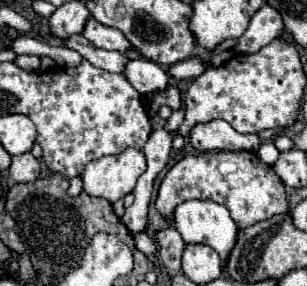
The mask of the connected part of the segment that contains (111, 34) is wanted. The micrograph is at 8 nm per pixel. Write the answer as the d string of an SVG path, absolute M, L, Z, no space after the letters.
M93 17L87 21L83 35L85 35L95 47L101 47L101 49L113 49L113 51L119 51L119 53L129 53L129 51L133 51L133 45L129 43L129 39L127 39L119 29L101 25L101 23L95 21Z

